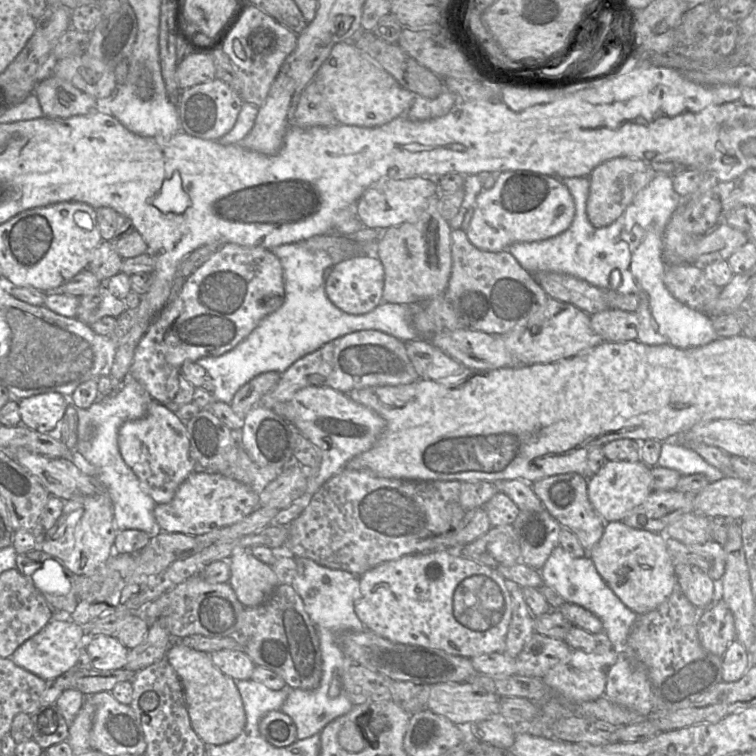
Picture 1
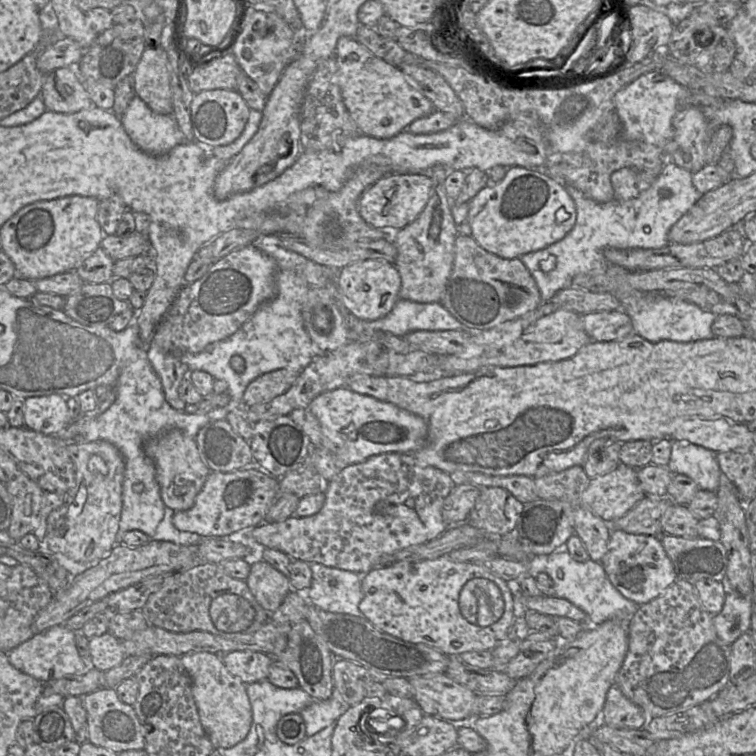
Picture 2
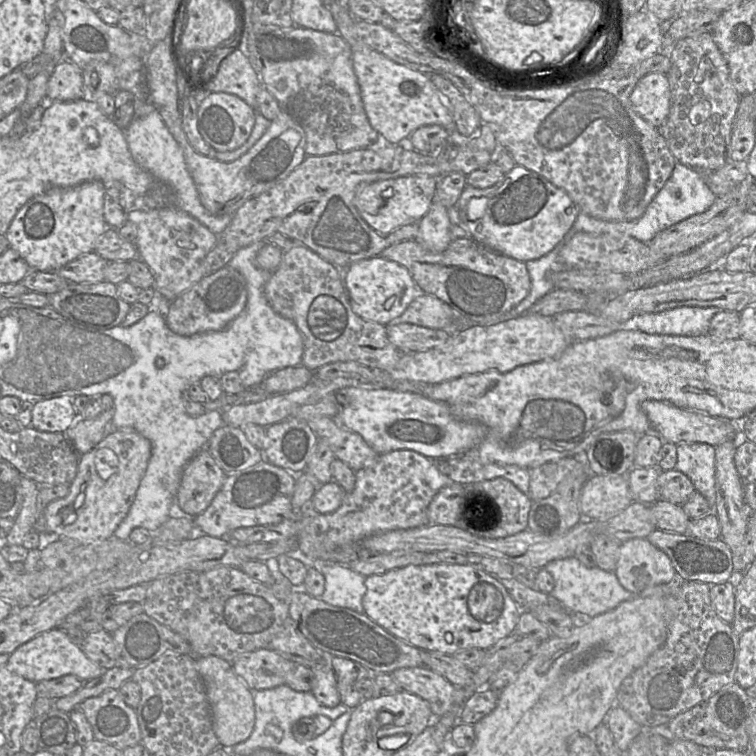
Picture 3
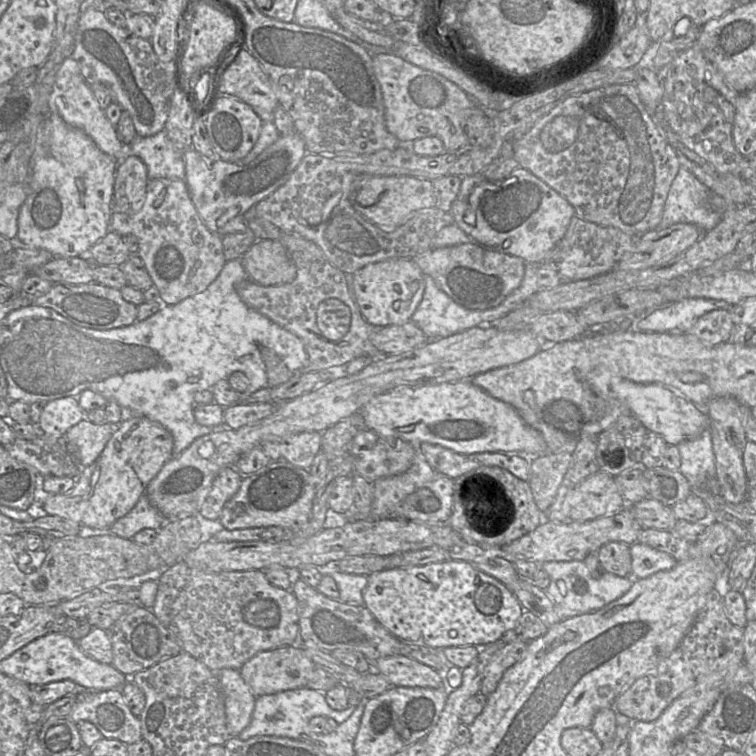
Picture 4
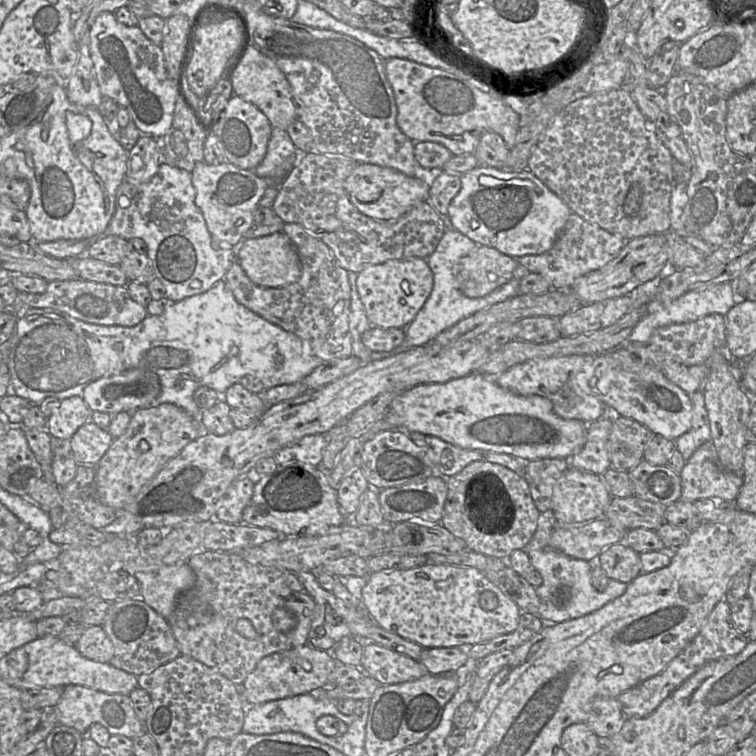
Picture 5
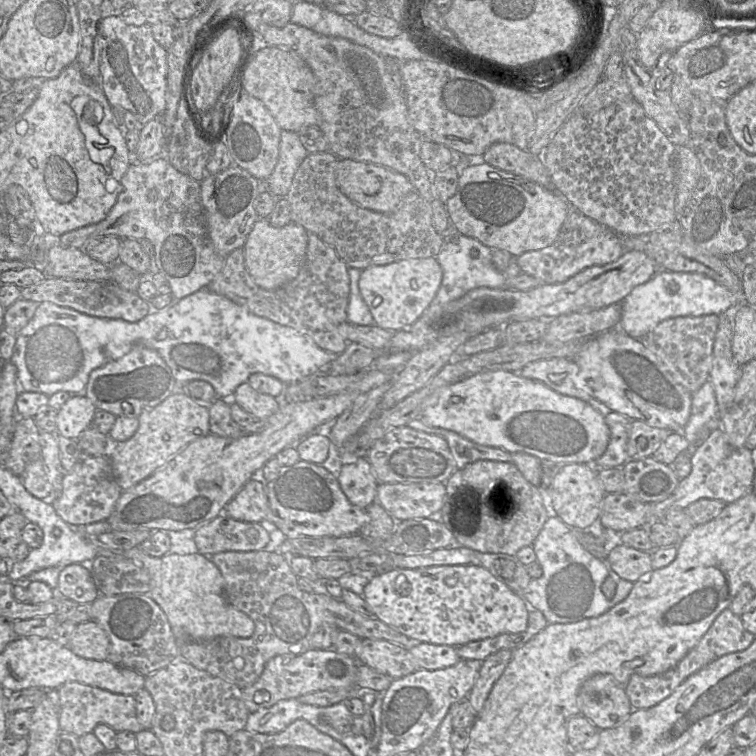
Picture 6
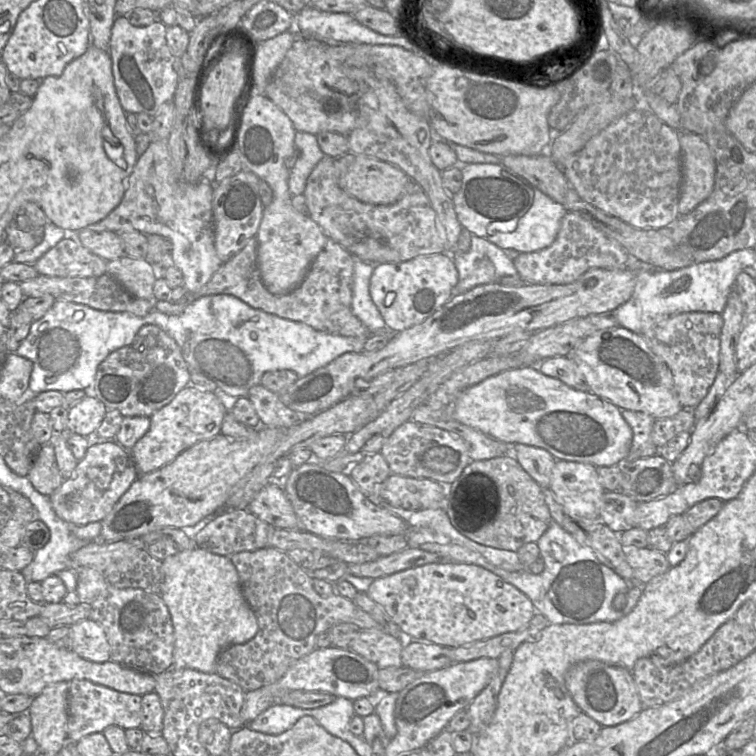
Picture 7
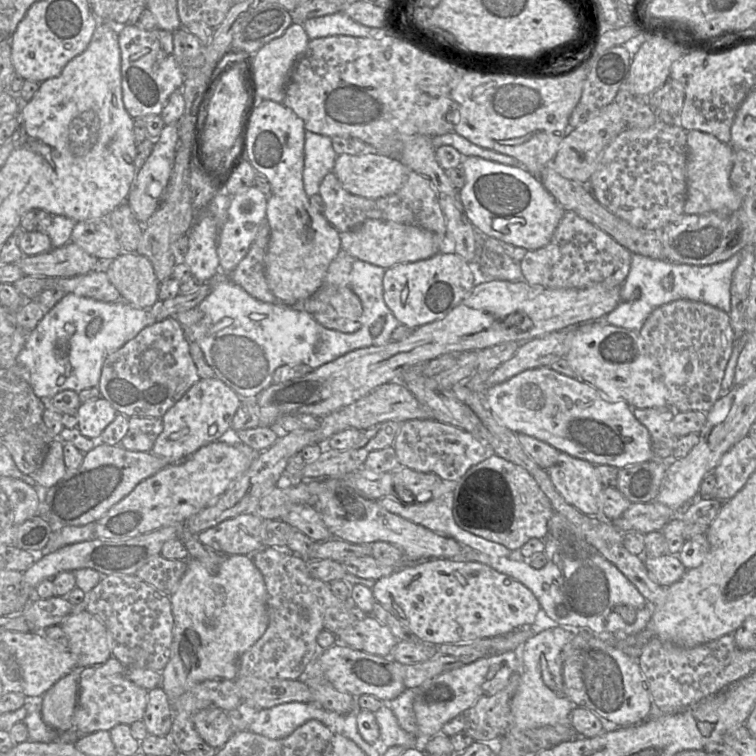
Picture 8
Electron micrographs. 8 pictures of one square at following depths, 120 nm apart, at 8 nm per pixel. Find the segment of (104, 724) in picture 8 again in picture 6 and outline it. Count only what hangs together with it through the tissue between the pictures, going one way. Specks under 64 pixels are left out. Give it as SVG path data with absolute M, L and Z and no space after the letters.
M68 682L57 689L59 696L59 726L63 732L77 737L93 732L98 724L105 724L116 732L138 733L144 728L137 720L136 701L132 695L122 695L78 682Z

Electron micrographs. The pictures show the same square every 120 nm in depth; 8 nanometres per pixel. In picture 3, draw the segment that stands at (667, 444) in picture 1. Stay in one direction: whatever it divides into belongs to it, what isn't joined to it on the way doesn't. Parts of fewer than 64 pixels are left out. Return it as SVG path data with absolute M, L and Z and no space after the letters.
M708 443L677 444L675 469L684 473L714 511L716 501L715 446Z

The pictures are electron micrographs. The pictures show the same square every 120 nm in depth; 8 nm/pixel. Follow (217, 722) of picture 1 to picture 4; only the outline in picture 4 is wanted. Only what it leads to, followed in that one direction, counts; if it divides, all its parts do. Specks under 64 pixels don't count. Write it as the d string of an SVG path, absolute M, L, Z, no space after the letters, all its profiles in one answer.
M224 668L215 673L224 695L228 732L232 738L238 737L251 721L256 697L239 670Z

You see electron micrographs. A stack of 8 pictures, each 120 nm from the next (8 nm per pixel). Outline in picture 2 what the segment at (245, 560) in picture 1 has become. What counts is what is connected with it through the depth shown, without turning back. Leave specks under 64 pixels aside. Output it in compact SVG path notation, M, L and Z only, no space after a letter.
M265 560L253 562L244 581L256 601L269 612L276 611L292 590L288 577Z

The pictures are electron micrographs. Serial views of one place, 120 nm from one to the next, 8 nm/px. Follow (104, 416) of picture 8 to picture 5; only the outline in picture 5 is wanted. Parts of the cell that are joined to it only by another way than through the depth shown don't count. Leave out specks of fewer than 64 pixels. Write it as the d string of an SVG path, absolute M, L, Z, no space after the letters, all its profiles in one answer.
M82 396L61 399L59 406L52 411L52 414L47 419L46 431L51 437L70 440L75 432L90 420L91 413L92 411L88 408Z

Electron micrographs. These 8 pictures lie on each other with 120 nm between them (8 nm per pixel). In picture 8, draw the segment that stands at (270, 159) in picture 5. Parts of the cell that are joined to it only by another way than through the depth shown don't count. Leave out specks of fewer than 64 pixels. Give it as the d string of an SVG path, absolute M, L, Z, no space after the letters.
M305 131L303 186L308 197L319 193L323 178L333 171L336 157L331 137Z

